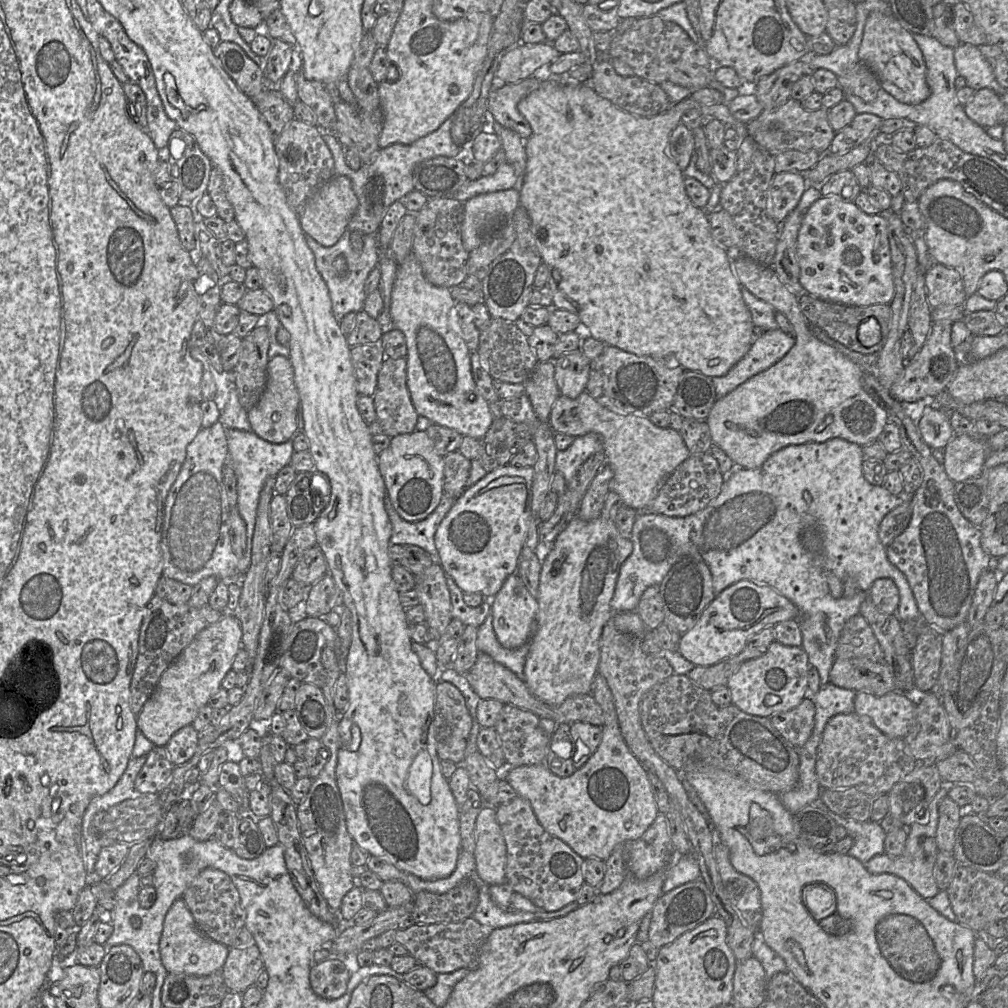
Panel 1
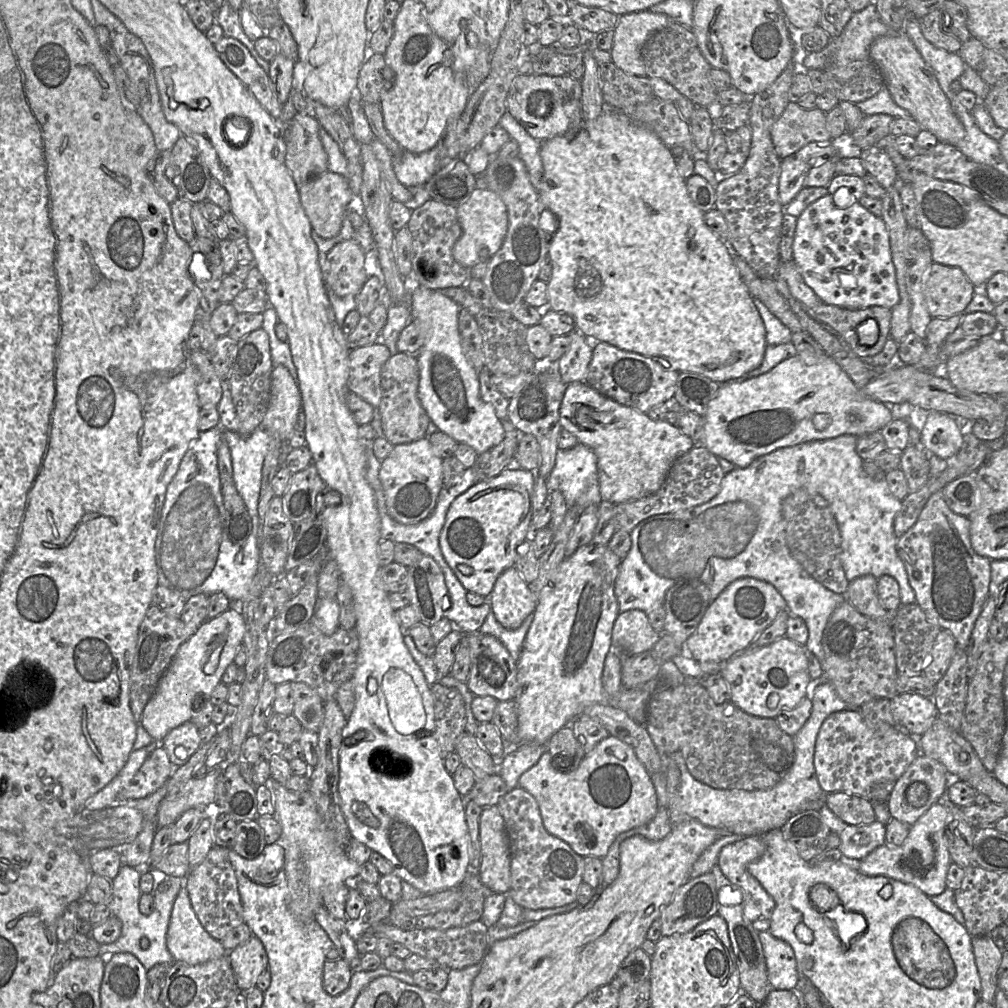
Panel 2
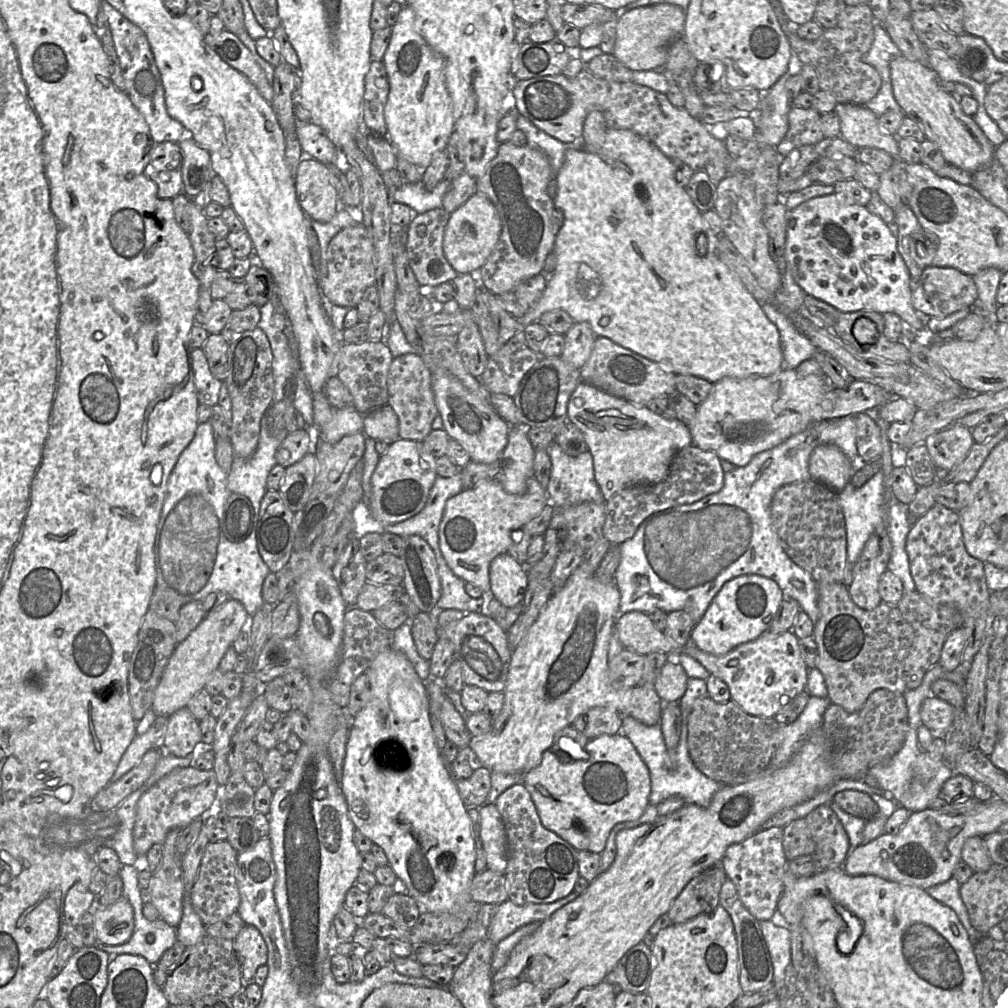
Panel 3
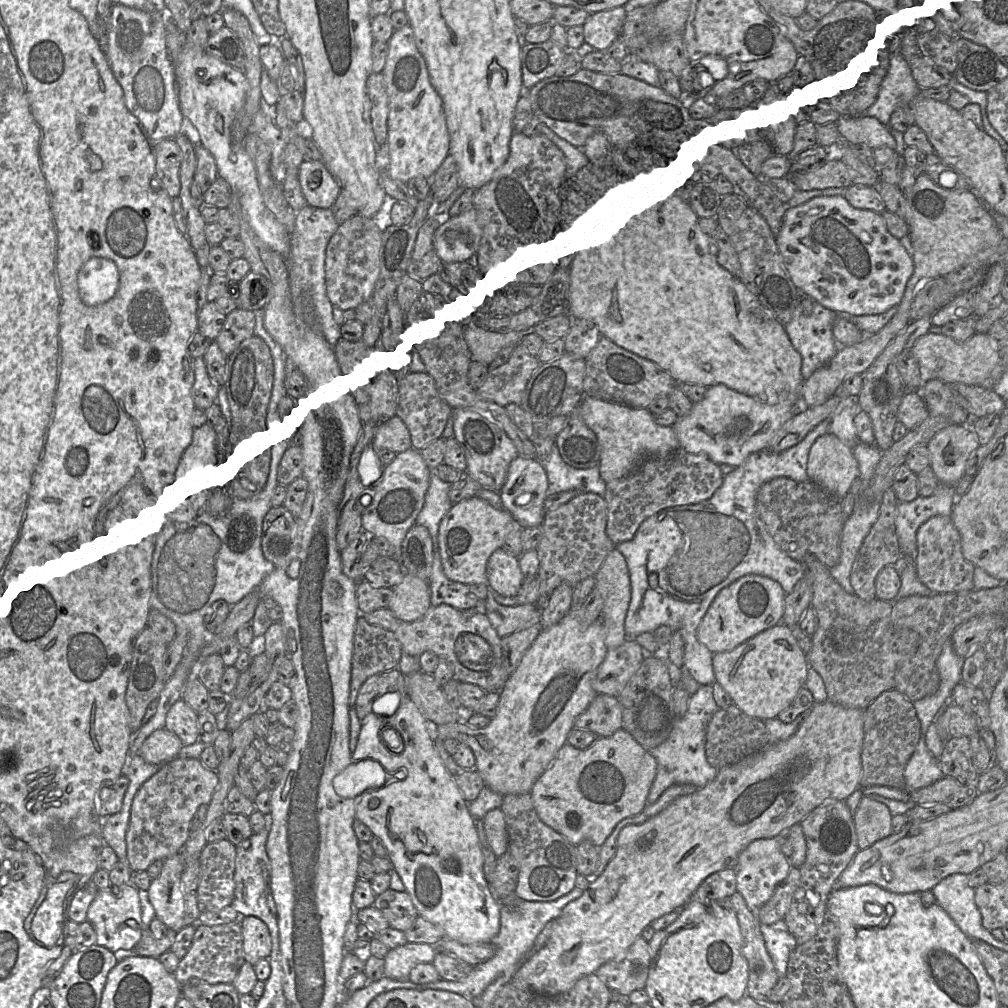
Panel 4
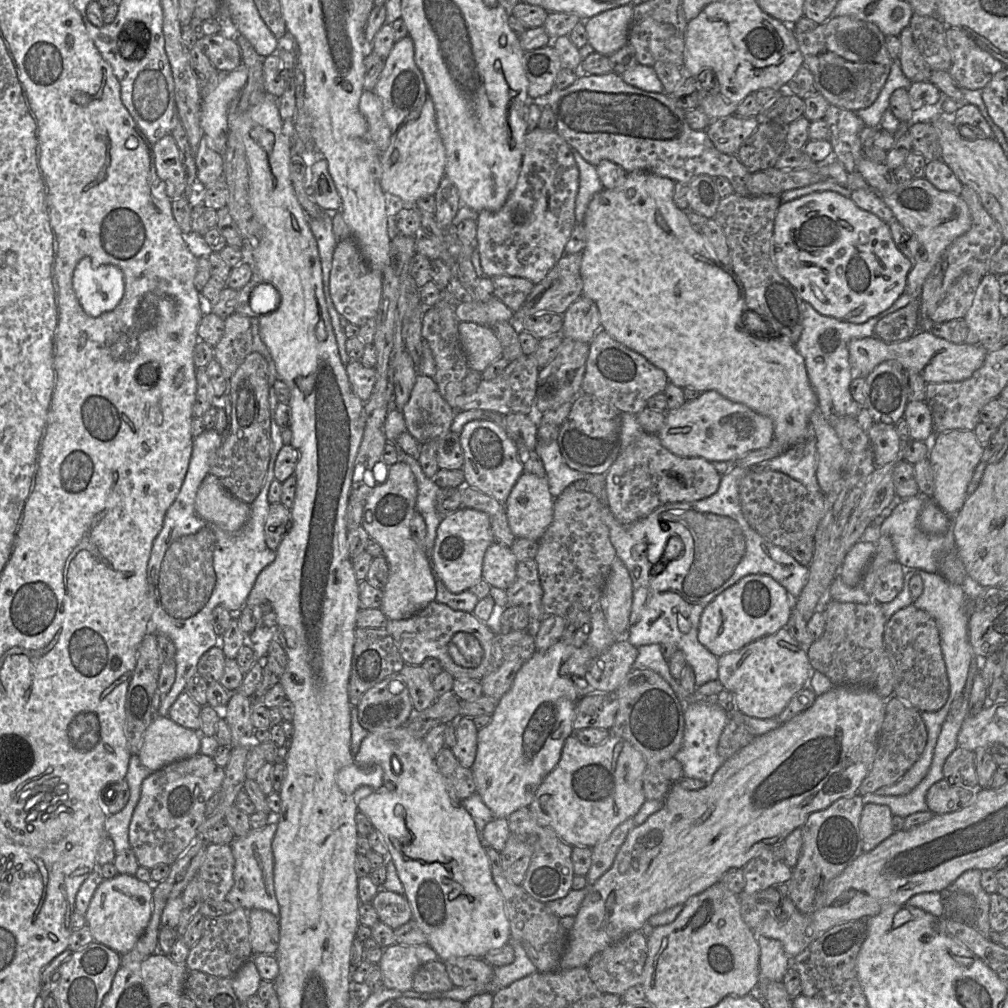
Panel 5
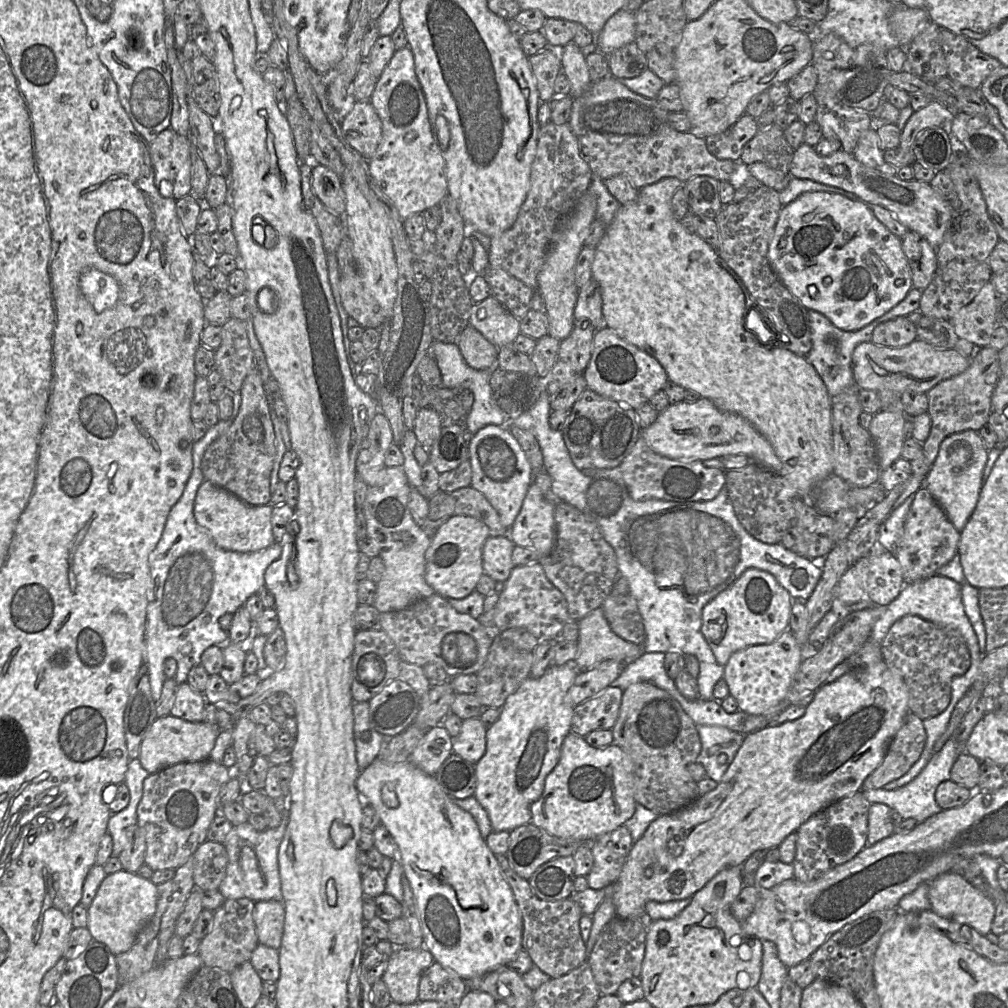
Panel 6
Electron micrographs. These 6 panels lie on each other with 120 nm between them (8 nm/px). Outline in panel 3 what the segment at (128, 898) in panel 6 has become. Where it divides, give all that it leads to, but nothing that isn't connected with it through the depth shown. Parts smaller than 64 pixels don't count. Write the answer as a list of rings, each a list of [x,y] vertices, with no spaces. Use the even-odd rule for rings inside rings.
[[[125,897],[108,907],[94,907],[91,911],[97,944],[122,945],[131,938],[134,931],[134,910]]]

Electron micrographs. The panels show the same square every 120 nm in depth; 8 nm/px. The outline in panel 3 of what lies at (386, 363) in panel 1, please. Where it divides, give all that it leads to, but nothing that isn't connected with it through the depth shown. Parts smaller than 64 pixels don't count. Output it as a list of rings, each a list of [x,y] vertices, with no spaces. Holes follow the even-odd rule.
[[[416,353],[393,358],[387,387],[388,405],[392,407],[399,421],[399,439],[423,443],[433,430],[432,424],[439,415],[432,390],[431,371]]]

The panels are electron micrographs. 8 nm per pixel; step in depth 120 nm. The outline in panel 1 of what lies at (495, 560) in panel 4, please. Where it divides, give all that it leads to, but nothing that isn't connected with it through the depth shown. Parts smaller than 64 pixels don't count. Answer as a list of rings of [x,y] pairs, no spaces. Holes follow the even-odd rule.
[[[509,575],[491,606],[493,629],[504,648],[515,649],[530,640],[538,608],[538,600],[529,593],[519,575]]]

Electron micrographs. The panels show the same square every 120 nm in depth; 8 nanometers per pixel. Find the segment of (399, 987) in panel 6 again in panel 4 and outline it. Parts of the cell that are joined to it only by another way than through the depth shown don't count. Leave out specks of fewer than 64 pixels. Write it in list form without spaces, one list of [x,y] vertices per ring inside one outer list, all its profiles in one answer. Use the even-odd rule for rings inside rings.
[[[410,942],[390,949],[384,957],[384,974],[395,980],[407,981],[416,965],[432,963],[437,952],[436,946]]]

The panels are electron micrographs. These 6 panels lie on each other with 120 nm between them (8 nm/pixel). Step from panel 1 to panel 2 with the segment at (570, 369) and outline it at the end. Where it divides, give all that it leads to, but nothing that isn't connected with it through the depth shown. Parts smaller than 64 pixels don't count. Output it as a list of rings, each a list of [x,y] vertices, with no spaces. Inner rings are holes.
[[[577,329],[567,334],[570,337],[569,349],[555,364],[565,384],[584,382],[592,359],[594,344]]]

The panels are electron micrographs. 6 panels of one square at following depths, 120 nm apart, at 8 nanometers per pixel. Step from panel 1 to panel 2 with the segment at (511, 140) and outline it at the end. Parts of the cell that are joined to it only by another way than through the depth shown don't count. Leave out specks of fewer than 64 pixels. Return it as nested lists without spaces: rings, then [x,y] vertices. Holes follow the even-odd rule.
[[[507,111],[500,119],[499,125],[508,132],[511,139],[518,143],[518,157],[524,162],[533,187],[539,190],[543,175],[540,156],[543,141],[532,138],[525,128]]]

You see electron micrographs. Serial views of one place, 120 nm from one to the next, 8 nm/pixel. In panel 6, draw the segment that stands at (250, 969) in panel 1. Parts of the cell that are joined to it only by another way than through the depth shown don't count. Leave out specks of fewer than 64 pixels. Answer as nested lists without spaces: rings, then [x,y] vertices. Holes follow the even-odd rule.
[[[276,900],[255,902],[253,919],[259,944],[279,949],[284,931],[285,907]]]

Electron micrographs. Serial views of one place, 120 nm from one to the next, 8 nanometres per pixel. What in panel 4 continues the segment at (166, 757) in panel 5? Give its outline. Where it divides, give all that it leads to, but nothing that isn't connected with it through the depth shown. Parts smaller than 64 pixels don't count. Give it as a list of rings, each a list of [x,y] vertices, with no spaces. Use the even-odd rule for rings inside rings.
[[[164,727],[144,741],[139,754],[147,763],[163,765],[177,758],[182,747],[179,737]]]

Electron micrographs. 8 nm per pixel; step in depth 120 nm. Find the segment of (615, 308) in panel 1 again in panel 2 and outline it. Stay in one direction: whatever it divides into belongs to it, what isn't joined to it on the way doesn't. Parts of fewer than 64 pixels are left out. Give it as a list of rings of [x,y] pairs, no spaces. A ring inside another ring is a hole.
[[[606,109],[593,120],[581,121],[566,134],[543,141],[540,156],[543,175],[537,192],[542,203],[558,221],[557,230],[551,234],[549,241],[548,256],[552,263],[552,276],[547,283],[548,309],[570,315],[575,321],[576,329],[589,341],[597,339],[607,342],[619,349],[659,361],[667,370],[698,373],[720,385],[737,380],[761,365],[767,347],[766,330],[753,297],[736,267],[735,254],[706,225],[705,213],[689,196],[686,181],[677,169],[670,148],[655,133],[633,122],[621,111]]]

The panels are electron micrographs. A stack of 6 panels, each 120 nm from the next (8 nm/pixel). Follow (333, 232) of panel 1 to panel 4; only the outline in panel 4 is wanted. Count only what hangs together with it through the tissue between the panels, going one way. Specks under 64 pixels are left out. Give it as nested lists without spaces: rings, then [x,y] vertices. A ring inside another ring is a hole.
[[[304,161],[300,165],[298,177],[308,206],[332,208],[341,191],[341,186],[324,163]]]

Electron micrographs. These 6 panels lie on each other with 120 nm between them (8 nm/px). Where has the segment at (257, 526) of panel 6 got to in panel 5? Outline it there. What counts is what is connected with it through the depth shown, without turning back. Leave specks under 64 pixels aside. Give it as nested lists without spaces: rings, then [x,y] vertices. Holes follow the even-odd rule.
[[[210,473],[197,491],[195,509],[199,517],[229,533],[238,532],[250,516],[250,505],[234,497]]]

